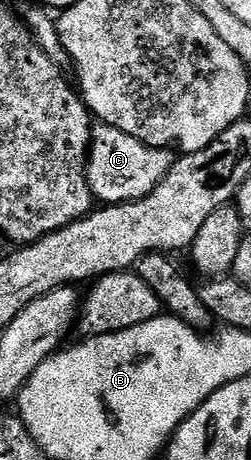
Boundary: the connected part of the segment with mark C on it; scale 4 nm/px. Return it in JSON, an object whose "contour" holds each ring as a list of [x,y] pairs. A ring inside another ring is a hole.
{"contour":[[[96,123],[91,129],[91,151],[87,153],[87,181],[92,197],[103,206],[145,199],[169,174],[173,163],[171,154],[166,148],[150,148],[145,142],[125,134],[125,130]]]}

